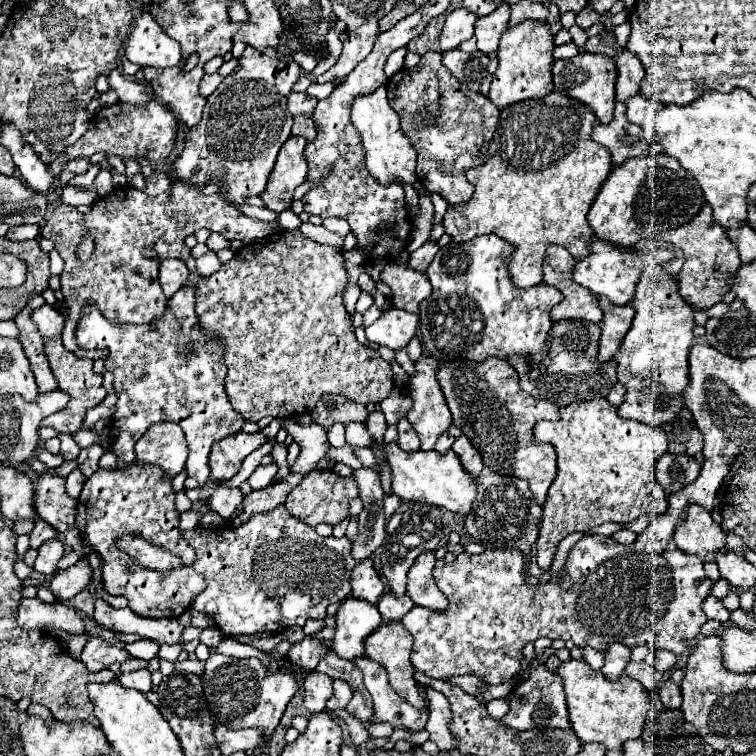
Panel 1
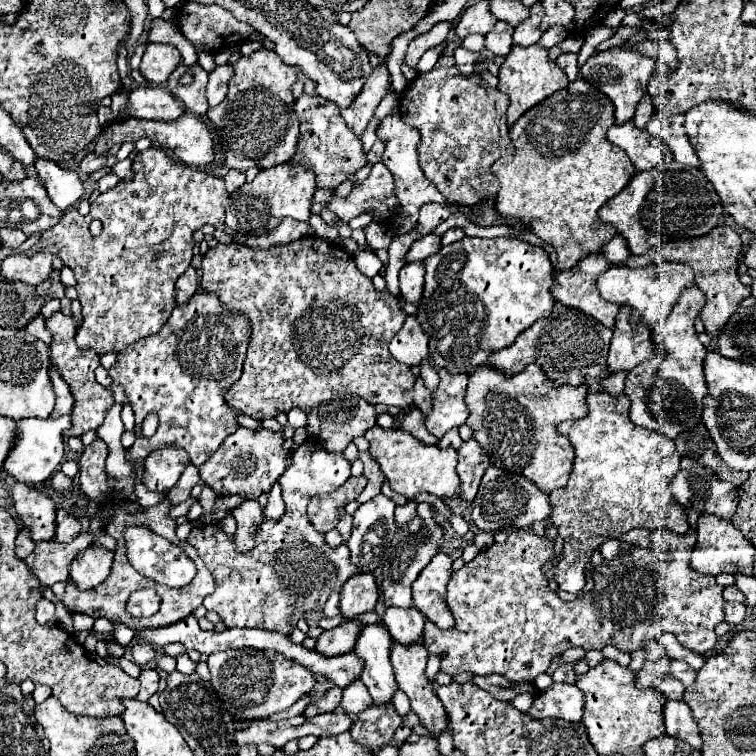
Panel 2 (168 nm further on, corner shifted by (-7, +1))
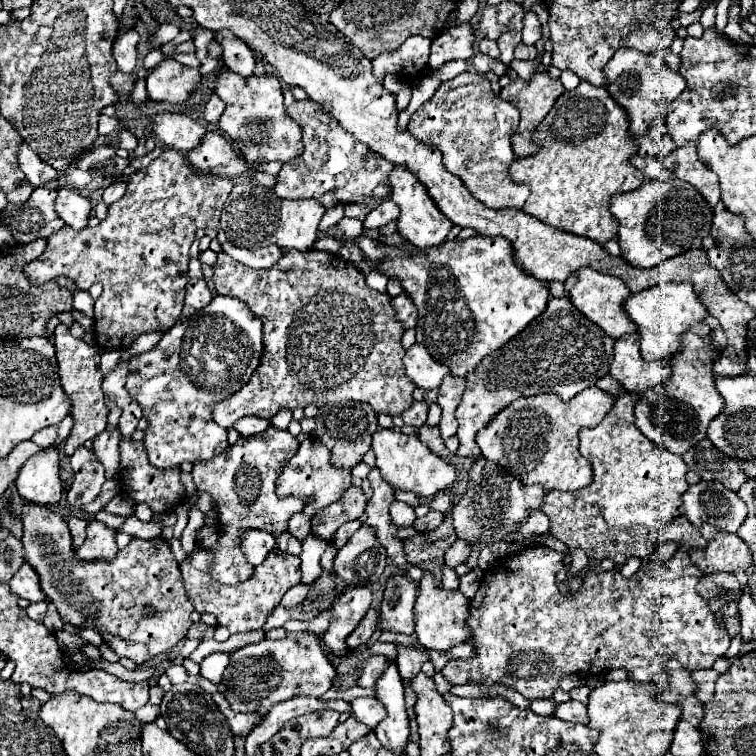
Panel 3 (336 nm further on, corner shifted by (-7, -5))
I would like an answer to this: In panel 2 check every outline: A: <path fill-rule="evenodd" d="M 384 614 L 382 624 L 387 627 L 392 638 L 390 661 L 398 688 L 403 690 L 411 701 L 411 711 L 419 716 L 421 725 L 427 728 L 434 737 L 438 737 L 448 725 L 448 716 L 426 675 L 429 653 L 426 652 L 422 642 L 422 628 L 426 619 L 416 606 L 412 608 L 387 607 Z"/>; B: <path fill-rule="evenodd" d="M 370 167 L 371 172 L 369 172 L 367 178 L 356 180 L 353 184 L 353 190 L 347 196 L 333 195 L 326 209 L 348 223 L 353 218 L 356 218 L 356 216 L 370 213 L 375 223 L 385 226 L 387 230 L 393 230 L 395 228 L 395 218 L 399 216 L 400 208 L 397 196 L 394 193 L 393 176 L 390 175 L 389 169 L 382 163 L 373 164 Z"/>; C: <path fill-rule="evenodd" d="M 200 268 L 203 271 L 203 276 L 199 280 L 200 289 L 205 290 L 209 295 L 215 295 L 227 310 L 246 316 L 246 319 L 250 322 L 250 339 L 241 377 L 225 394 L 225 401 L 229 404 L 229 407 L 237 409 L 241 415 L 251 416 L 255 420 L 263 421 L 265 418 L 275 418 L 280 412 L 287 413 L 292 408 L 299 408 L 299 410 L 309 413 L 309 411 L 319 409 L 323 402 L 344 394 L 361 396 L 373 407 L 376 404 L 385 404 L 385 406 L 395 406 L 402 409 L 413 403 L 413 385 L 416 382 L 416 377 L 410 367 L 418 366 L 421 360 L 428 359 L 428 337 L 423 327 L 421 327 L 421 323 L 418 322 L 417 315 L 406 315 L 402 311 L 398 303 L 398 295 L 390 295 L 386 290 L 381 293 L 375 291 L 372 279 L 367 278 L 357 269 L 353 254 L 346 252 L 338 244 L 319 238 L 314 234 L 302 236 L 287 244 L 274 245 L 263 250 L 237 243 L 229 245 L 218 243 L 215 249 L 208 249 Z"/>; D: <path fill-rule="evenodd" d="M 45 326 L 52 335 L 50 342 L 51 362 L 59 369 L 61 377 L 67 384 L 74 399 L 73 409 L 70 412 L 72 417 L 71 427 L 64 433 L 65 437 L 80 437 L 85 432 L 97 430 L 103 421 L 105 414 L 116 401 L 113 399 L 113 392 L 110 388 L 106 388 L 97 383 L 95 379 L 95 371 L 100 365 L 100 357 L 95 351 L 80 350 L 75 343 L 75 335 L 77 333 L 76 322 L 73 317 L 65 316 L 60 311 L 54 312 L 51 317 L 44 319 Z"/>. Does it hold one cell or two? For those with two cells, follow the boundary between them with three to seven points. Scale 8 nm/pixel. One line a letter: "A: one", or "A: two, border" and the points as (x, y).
A: two, border (392, 641), (396, 640), (401, 643), (411, 643), (414, 640), (421, 641)
B: one
C: two, border (406, 315), (399, 329), (387, 343), (387, 348), (395, 359), (410, 366)
D: one

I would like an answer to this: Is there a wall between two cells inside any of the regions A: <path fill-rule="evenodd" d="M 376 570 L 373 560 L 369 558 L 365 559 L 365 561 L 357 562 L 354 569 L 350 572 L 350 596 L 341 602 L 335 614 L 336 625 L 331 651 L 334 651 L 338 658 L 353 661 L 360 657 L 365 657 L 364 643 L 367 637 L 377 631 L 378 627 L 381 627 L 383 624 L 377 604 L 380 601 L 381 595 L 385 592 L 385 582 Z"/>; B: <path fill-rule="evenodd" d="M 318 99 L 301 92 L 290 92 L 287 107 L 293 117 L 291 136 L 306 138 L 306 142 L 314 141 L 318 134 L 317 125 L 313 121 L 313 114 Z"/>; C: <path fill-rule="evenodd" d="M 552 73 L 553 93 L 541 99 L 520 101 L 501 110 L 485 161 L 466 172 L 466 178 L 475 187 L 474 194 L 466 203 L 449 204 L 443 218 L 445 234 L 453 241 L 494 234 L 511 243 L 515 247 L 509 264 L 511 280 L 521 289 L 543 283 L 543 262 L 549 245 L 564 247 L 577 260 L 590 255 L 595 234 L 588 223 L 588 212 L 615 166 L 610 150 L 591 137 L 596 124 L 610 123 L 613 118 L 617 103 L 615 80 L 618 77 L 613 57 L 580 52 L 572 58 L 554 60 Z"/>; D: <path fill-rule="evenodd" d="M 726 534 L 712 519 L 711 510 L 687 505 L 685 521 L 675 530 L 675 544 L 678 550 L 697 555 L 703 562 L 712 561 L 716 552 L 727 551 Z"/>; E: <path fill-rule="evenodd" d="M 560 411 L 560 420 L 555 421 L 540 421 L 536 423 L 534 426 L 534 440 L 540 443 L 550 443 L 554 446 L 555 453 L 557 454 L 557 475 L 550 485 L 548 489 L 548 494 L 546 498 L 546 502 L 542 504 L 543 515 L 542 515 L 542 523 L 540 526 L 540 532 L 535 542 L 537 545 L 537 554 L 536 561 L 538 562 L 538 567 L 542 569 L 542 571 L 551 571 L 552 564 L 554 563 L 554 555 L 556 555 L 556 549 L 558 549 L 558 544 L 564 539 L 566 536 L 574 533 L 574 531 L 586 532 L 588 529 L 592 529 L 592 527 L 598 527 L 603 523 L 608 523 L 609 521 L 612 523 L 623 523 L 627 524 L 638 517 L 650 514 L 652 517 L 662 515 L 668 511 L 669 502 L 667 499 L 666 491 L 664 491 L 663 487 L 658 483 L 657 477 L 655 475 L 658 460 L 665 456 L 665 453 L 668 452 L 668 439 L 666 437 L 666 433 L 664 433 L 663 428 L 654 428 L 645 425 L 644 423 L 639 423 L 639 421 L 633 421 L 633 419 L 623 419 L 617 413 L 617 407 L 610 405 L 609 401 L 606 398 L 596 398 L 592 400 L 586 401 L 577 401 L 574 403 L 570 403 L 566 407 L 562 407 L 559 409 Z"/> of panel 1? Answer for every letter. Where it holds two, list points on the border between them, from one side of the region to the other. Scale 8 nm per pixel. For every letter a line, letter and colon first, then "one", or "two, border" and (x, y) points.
A: two, border (350, 596), (361, 598), (376, 605)
B: one
C: two, border (554, 91), (558, 90), (585, 104), (598, 122)
D: one
E: one

